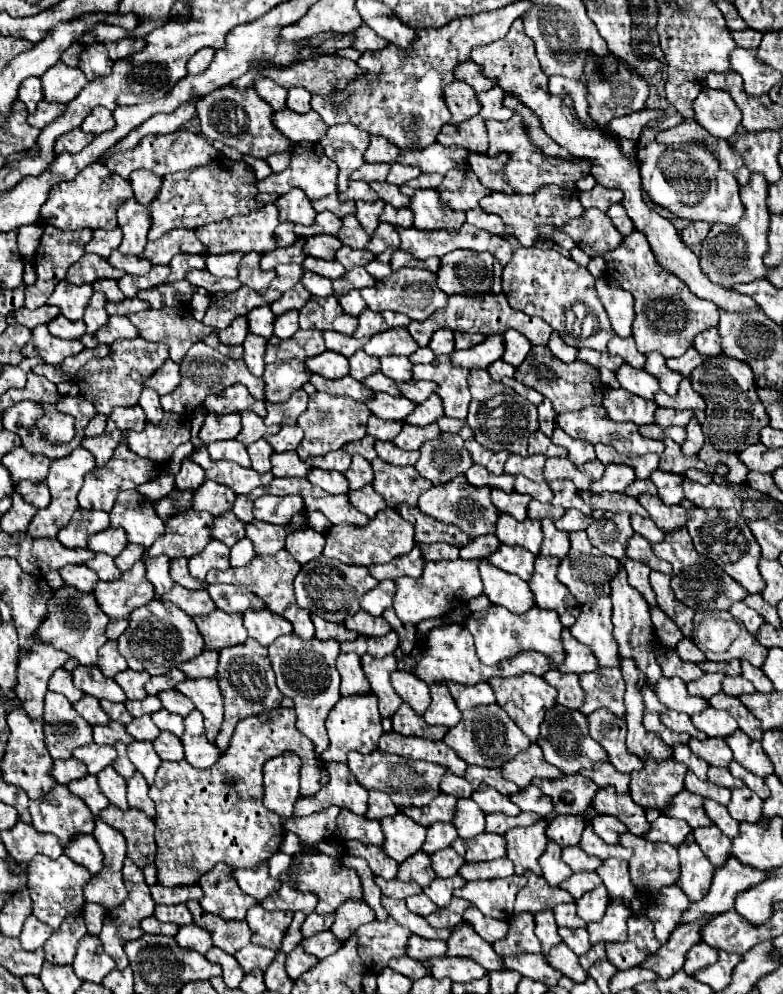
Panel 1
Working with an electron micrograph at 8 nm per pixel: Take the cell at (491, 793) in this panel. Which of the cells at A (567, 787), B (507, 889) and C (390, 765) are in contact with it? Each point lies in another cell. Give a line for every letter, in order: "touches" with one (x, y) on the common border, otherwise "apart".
A: apart
B: apart
C: apart

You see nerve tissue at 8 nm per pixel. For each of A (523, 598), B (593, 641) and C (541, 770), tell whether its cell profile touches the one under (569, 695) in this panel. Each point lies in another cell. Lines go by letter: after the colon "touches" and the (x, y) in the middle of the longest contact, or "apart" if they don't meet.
A: apart
B: apart
C: apart

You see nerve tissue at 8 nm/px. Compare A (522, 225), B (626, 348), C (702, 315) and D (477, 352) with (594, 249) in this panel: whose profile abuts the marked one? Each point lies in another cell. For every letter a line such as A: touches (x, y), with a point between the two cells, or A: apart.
A: touches (567, 224)
B: apart
C: touches (615, 248)
D: apart

